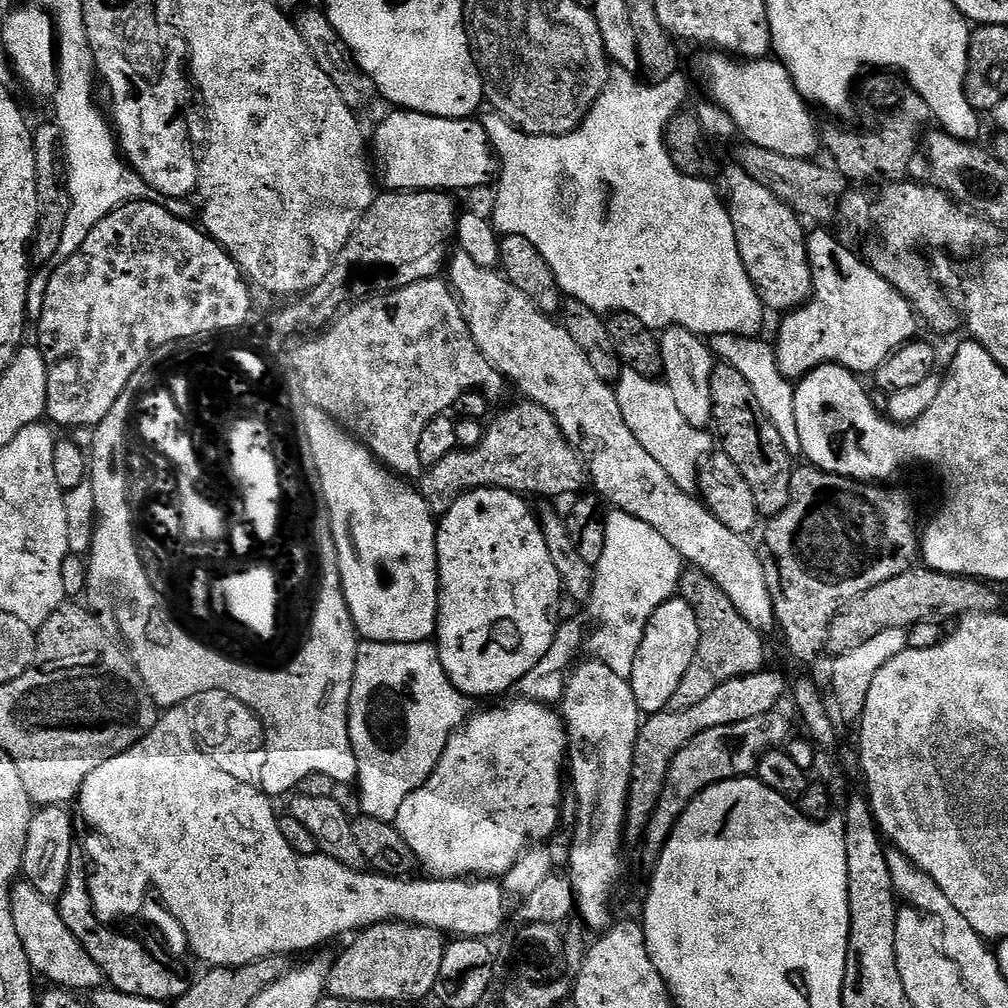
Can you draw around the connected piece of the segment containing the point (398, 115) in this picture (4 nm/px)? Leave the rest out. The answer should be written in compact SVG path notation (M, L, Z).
M392 110L392 113L381 122L376 128L376 137L370 140L370 156L374 161L375 171L378 173L378 180L384 183L385 189L394 192L446 192L457 194L463 188L480 188L483 184L491 185L498 172L498 161L496 153L492 150L492 143L486 134L483 123L479 119L469 118L467 120L451 120L450 118L438 118L437 116L427 116L421 112L410 112L407 110Z

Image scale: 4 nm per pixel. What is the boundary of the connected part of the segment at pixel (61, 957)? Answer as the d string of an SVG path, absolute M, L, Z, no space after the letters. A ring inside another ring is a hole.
M17 882L12 886L12 913L14 930L18 930L18 938L22 938L22 950L26 950L26 958L37 977L45 976L49 985L67 988L77 994L91 993L101 987L100 968L94 958L82 950L74 934L70 934L66 922L62 922L59 907L53 901L42 898L32 884Z

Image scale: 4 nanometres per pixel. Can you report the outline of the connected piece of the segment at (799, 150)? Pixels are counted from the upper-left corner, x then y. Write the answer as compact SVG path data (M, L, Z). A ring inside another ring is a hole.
M712 50L707 53L708 57L700 64L700 76L704 79L704 84L708 87L708 92L712 97L710 97L711 103L715 107L722 109L726 114L730 114L730 118L736 123L737 133L742 137L745 136L745 141L748 144L753 144L754 146L762 146L766 150L774 150L774 154L786 154L786 158L802 158L807 160L809 158L815 157L822 148L822 136L818 131L816 132L816 124L812 121L812 116L808 111L810 111L810 106L808 102L801 96L800 92L797 91L796 87L792 82L792 76L789 75L786 70L786 66L782 63L777 62L772 58L761 58L759 60L748 60L745 62L740 58L733 58L731 55L725 54L719 50Z

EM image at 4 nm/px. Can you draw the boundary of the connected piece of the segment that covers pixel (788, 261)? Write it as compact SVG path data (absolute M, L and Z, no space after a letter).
M746 174L741 175L741 180L729 182L726 203L730 222L734 222L738 254L742 254L746 274L765 309L769 313L787 314L807 304L814 295L814 273L810 270L808 242L801 217Z

